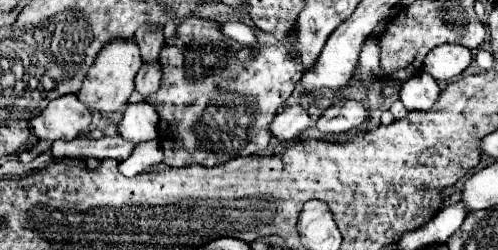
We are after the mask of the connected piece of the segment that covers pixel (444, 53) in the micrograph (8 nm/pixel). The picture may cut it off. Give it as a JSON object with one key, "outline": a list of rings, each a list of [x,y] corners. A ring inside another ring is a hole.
{"outline":[[[441,44],[433,52],[427,54],[423,62],[423,70],[431,74],[435,80],[453,80],[457,78],[469,64],[473,56],[471,50],[457,44]]]}

